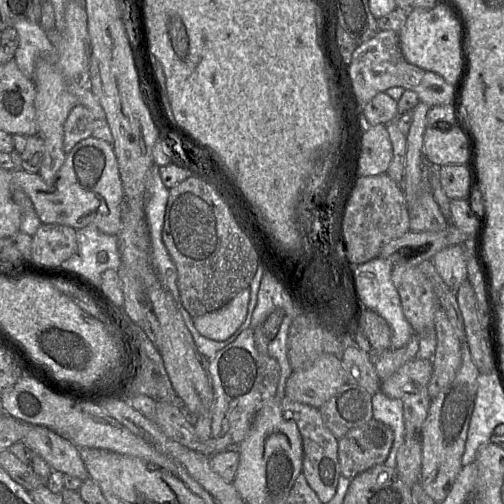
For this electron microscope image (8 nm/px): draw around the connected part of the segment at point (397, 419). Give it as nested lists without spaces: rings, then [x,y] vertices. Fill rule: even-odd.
[[[378,391],[372,396],[372,409],[373,419],[389,426],[394,432],[393,445],[383,464],[390,468],[396,468],[397,451],[405,437],[403,400],[389,398]]]

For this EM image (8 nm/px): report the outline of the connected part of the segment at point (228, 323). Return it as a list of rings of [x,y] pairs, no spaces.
[[[245,288],[221,308],[192,318],[192,322],[203,337],[214,341],[226,340],[243,324],[249,299],[250,289]]]

